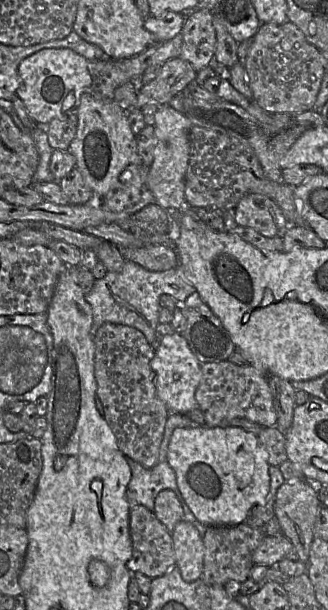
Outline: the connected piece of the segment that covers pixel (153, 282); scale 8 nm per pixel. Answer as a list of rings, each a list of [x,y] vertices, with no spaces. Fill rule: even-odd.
[[[125,261],[121,271],[108,272],[104,278],[95,280],[92,290],[85,295],[85,300],[92,309],[93,335],[94,331],[105,323],[122,324],[143,333],[151,347],[156,350],[161,341],[156,339],[156,327],[160,323],[159,312],[162,307],[159,302],[161,295],[167,294],[179,302],[184,302],[195,292],[195,287],[185,279],[178,266],[167,271],[154,272],[134,262]]]

